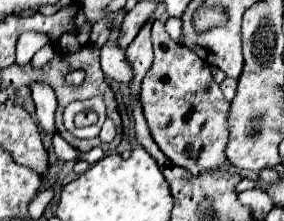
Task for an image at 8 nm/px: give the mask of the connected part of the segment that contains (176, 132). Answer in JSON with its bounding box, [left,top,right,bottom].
[141,20,231,174]

